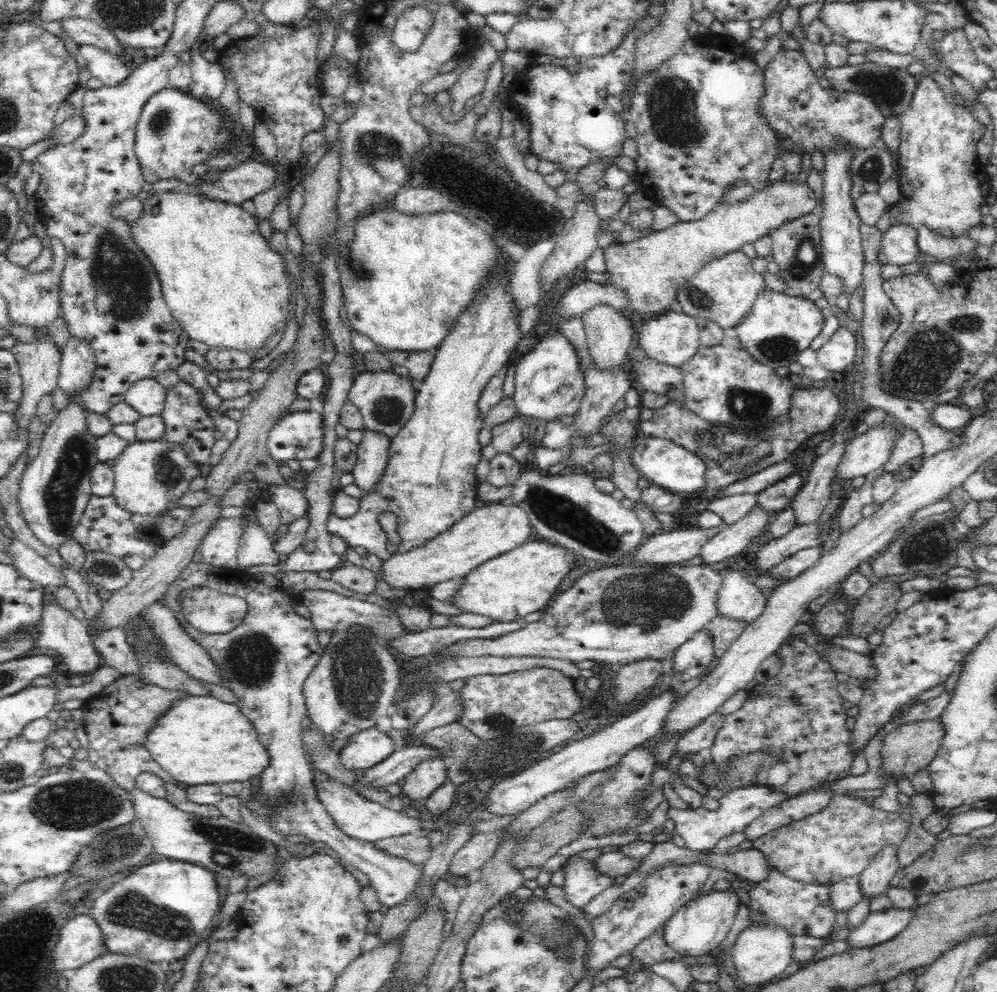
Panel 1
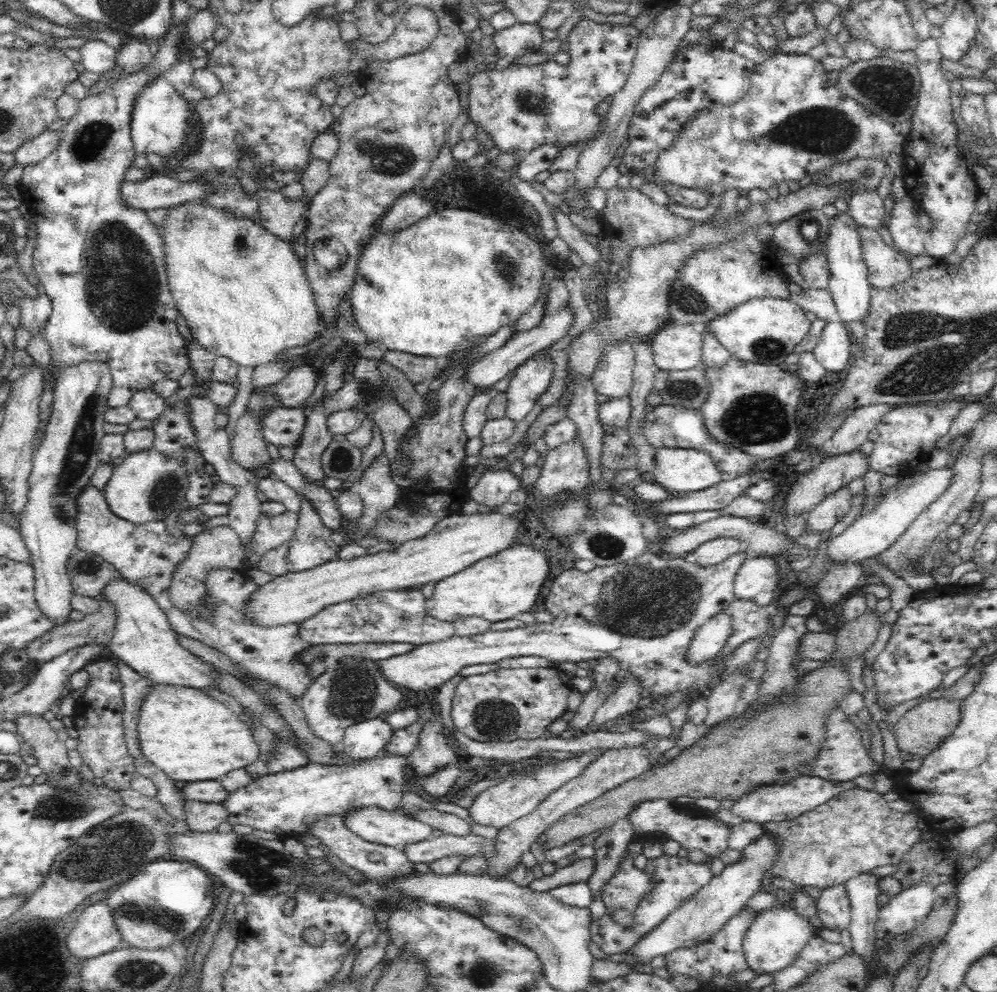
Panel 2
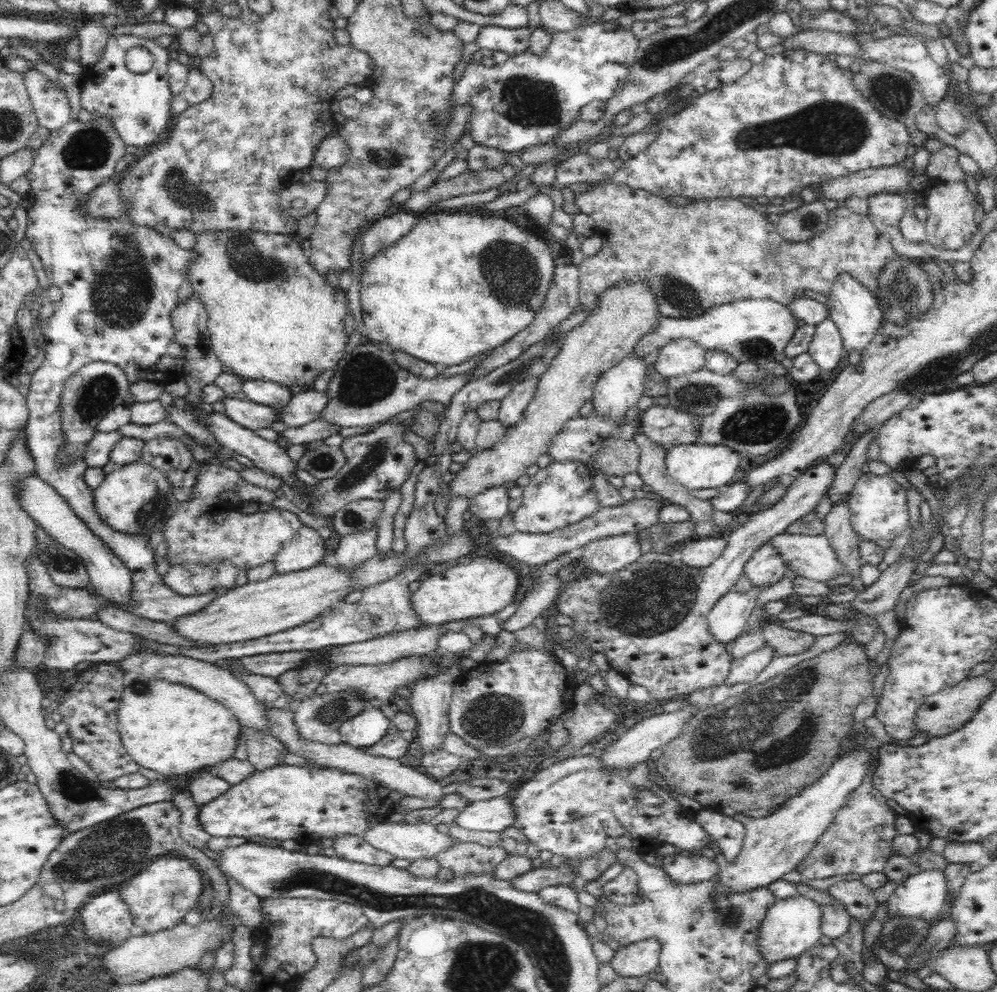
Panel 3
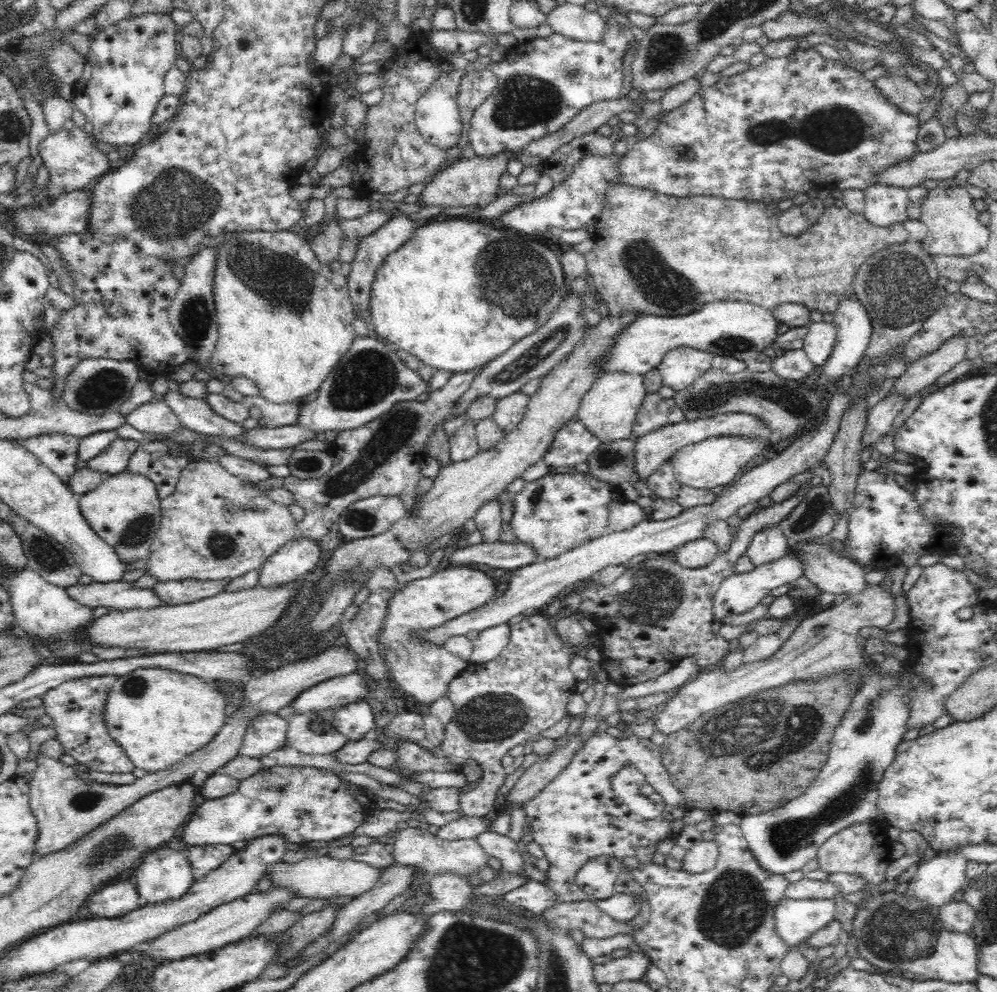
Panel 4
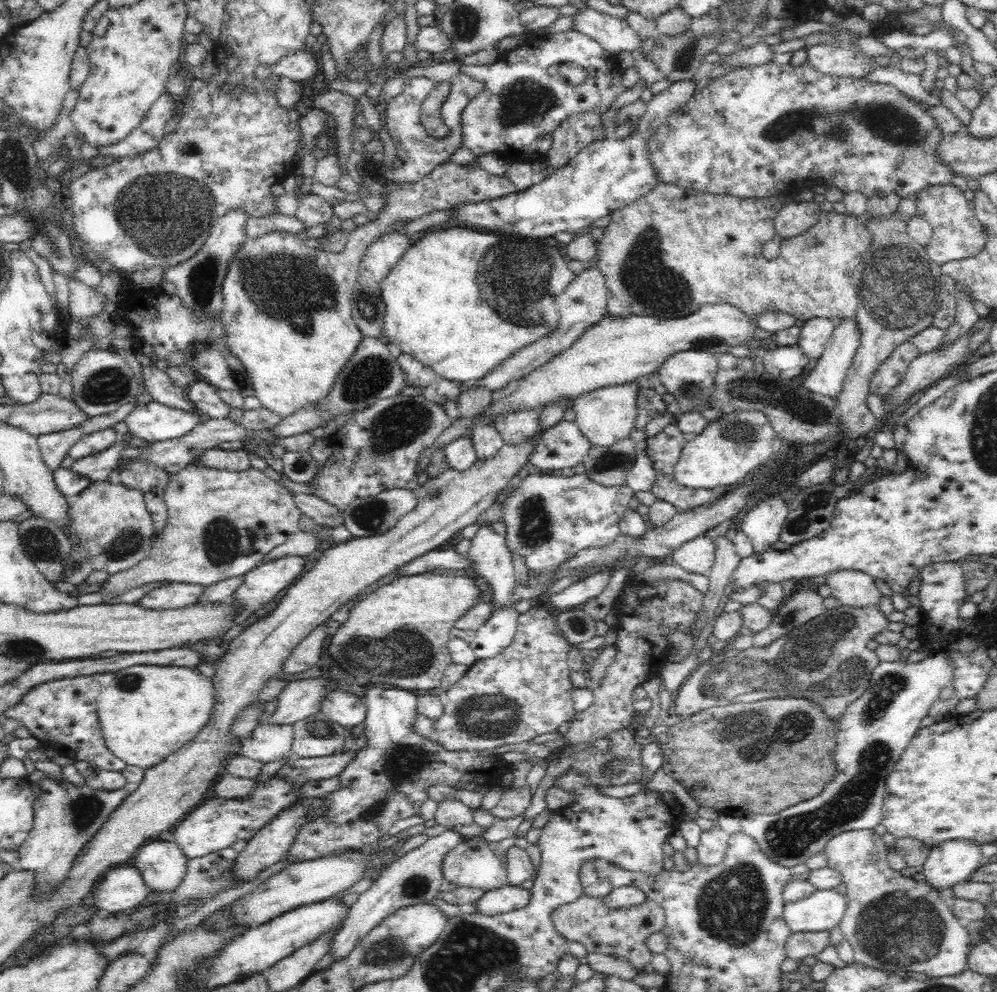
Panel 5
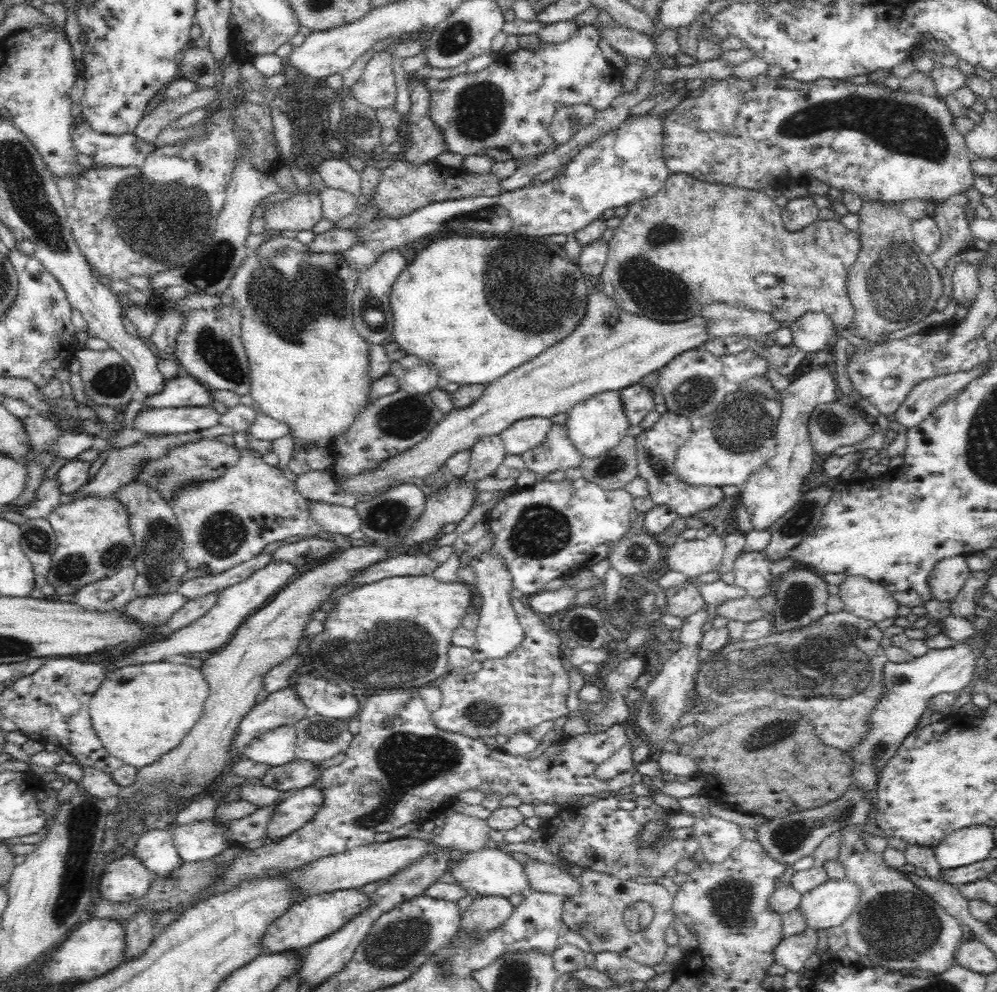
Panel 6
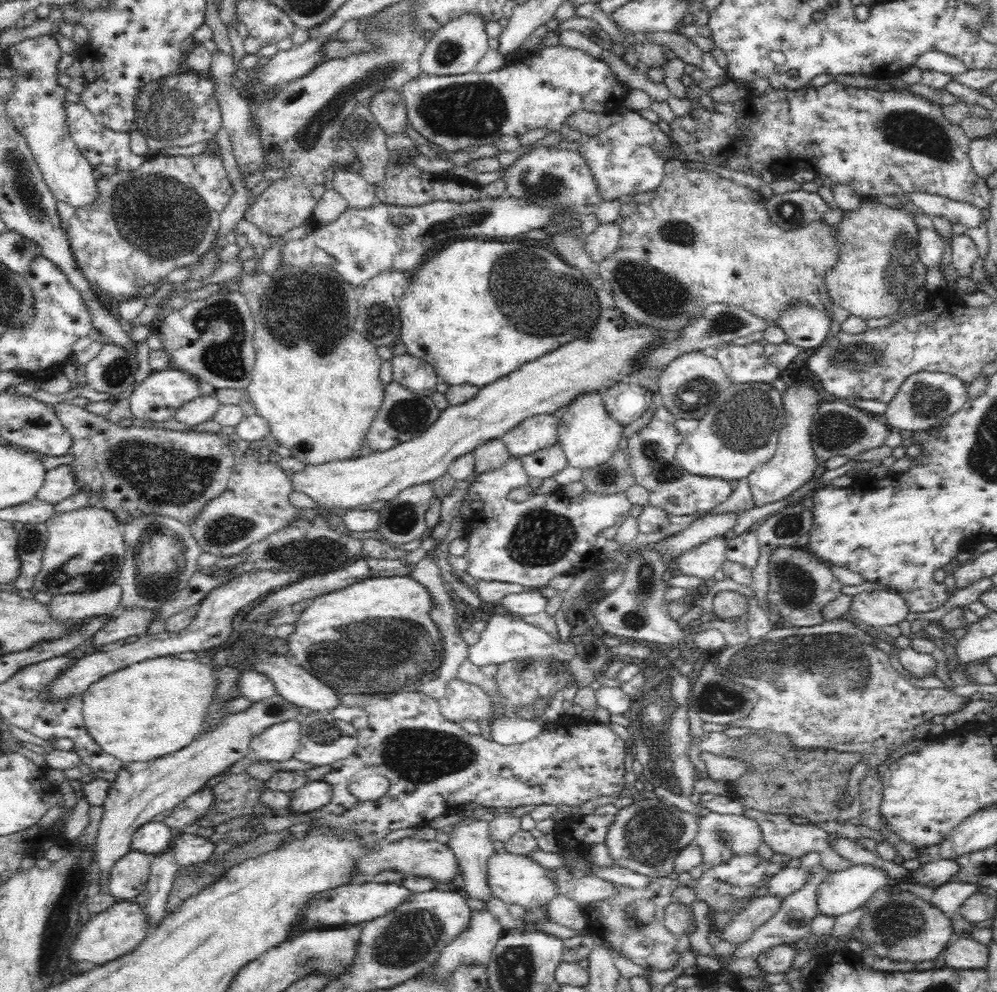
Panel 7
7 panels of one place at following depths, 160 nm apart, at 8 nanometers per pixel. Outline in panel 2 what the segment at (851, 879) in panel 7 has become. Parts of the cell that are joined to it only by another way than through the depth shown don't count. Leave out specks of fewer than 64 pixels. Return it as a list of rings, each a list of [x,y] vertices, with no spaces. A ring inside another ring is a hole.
[[[772,906],[769,910],[759,912],[746,931],[743,949],[750,969],[760,974],[774,974],[793,964],[812,937],[816,937],[815,926],[792,906]]]

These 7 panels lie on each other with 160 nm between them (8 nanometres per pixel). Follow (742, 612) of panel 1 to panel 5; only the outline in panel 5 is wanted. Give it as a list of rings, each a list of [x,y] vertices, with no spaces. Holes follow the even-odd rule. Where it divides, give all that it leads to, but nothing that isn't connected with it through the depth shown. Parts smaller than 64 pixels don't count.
[[[779,494],[760,499],[745,514],[738,530],[750,538],[755,552],[770,549],[780,536],[780,530],[790,512],[789,503]]]

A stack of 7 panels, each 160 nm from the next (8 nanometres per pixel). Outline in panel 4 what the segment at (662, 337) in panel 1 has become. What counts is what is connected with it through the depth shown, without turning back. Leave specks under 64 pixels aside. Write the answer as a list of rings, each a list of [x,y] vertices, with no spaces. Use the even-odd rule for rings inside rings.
[[[680,347],[670,350],[658,364],[657,372],[663,385],[676,391],[686,390],[696,378],[712,368],[714,355],[696,348]]]

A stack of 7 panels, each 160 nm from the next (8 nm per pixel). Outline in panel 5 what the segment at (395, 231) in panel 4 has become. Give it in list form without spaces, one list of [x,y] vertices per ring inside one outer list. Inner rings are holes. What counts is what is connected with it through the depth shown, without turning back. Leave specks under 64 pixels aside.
[[[386,232],[380,235],[367,249],[366,254],[362,257],[359,266],[359,273],[356,284],[353,288],[353,302],[351,315],[354,322],[358,325],[363,337],[384,339],[384,317],[387,313],[387,306],[381,297],[381,284],[386,275],[398,264],[412,243],[413,238],[406,234]]]

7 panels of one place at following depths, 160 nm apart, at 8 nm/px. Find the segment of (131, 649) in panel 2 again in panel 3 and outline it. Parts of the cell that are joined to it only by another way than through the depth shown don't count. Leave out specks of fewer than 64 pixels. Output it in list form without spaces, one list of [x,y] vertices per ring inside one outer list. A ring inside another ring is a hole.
[[[33,472],[32,475],[23,477],[17,483],[17,496],[18,505],[26,511],[30,519],[34,520],[36,528],[44,529],[44,533],[50,535],[56,544],[74,551],[82,559],[88,571],[89,586],[93,591],[118,604],[126,604],[126,600],[130,600],[130,584],[132,584],[130,569],[102,539],[89,529],[83,520],[79,519],[68,501],[62,495],[58,495],[54,487]],[[142,651],[141,653],[127,656],[118,664],[122,670],[145,672],[146,676],[153,676],[154,678],[169,680],[174,684],[184,684],[190,688],[195,688],[228,708],[234,718],[238,719],[241,728],[250,728],[250,730],[258,732],[260,735],[273,735],[273,732],[271,732],[273,722],[269,718],[271,707],[267,706],[265,702],[258,700],[255,694],[247,688],[246,684],[238,680],[238,677],[234,676],[228,669],[222,669],[216,664],[186,656],[158,655],[154,651],[151,653],[150,651]]]

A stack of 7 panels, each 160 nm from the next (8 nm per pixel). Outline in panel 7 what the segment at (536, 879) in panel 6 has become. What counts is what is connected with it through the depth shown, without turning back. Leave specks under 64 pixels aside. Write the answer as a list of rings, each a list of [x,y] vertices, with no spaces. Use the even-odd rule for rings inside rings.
[[[552,870],[560,893],[574,900],[580,907],[618,896],[618,886],[598,876],[574,878],[568,870]]]

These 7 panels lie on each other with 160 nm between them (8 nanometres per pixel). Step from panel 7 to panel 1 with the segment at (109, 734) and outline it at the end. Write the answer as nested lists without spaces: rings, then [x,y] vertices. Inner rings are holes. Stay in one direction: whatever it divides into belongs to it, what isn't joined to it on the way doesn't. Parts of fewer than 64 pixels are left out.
[[[186,695],[170,704],[158,720],[154,720],[154,726],[146,734],[144,746],[152,760],[156,761],[162,769],[170,773],[177,782],[186,782],[189,785],[218,784],[220,782],[244,782],[261,774],[268,764],[268,751],[258,740],[259,734],[252,727],[252,723],[245,714],[238,709],[238,705],[230,704],[214,697]]]

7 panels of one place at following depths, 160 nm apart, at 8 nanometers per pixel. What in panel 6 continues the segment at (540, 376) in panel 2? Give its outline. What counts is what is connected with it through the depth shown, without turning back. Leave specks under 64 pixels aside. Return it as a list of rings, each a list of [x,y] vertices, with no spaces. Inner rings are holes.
[[[526,418],[510,425],[499,434],[499,437],[504,443],[507,454],[521,455],[523,452],[540,446],[553,426],[550,419]]]

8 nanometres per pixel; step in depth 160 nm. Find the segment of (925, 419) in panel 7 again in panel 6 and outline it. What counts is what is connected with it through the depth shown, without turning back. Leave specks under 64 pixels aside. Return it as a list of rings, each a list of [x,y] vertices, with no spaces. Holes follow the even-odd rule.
[[[974,368],[970,372],[941,375],[918,382],[893,413],[895,420],[907,429],[918,426],[940,403],[946,402],[954,393],[962,392],[972,380],[981,375],[980,368]]]

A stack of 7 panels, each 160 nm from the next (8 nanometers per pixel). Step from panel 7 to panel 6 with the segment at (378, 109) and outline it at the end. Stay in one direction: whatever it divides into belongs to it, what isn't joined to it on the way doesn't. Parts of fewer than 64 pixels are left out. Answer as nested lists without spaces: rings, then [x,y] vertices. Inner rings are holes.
[[[384,51],[381,53],[376,52],[367,62],[362,76],[353,84],[353,87],[351,88],[351,96],[374,110],[394,109],[397,92],[390,59],[388,53]]]

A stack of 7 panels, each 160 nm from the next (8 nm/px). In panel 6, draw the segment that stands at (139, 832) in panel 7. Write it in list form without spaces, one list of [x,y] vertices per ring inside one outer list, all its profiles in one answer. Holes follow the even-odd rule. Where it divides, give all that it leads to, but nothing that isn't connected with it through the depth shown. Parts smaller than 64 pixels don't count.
[[[166,829],[145,830],[141,838],[133,841],[135,846],[134,857],[142,861],[153,877],[168,876],[174,868],[178,868],[181,863],[171,832]]]

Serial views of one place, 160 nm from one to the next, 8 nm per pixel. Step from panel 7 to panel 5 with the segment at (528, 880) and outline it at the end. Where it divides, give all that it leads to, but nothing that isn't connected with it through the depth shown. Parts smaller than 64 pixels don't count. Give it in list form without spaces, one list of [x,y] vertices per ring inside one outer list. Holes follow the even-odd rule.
[[[483,838],[465,839],[452,852],[448,852],[442,862],[442,871],[444,871],[443,880],[458,887],[480,888],[488,892],[510,885],[507,879],[508,869]]]

